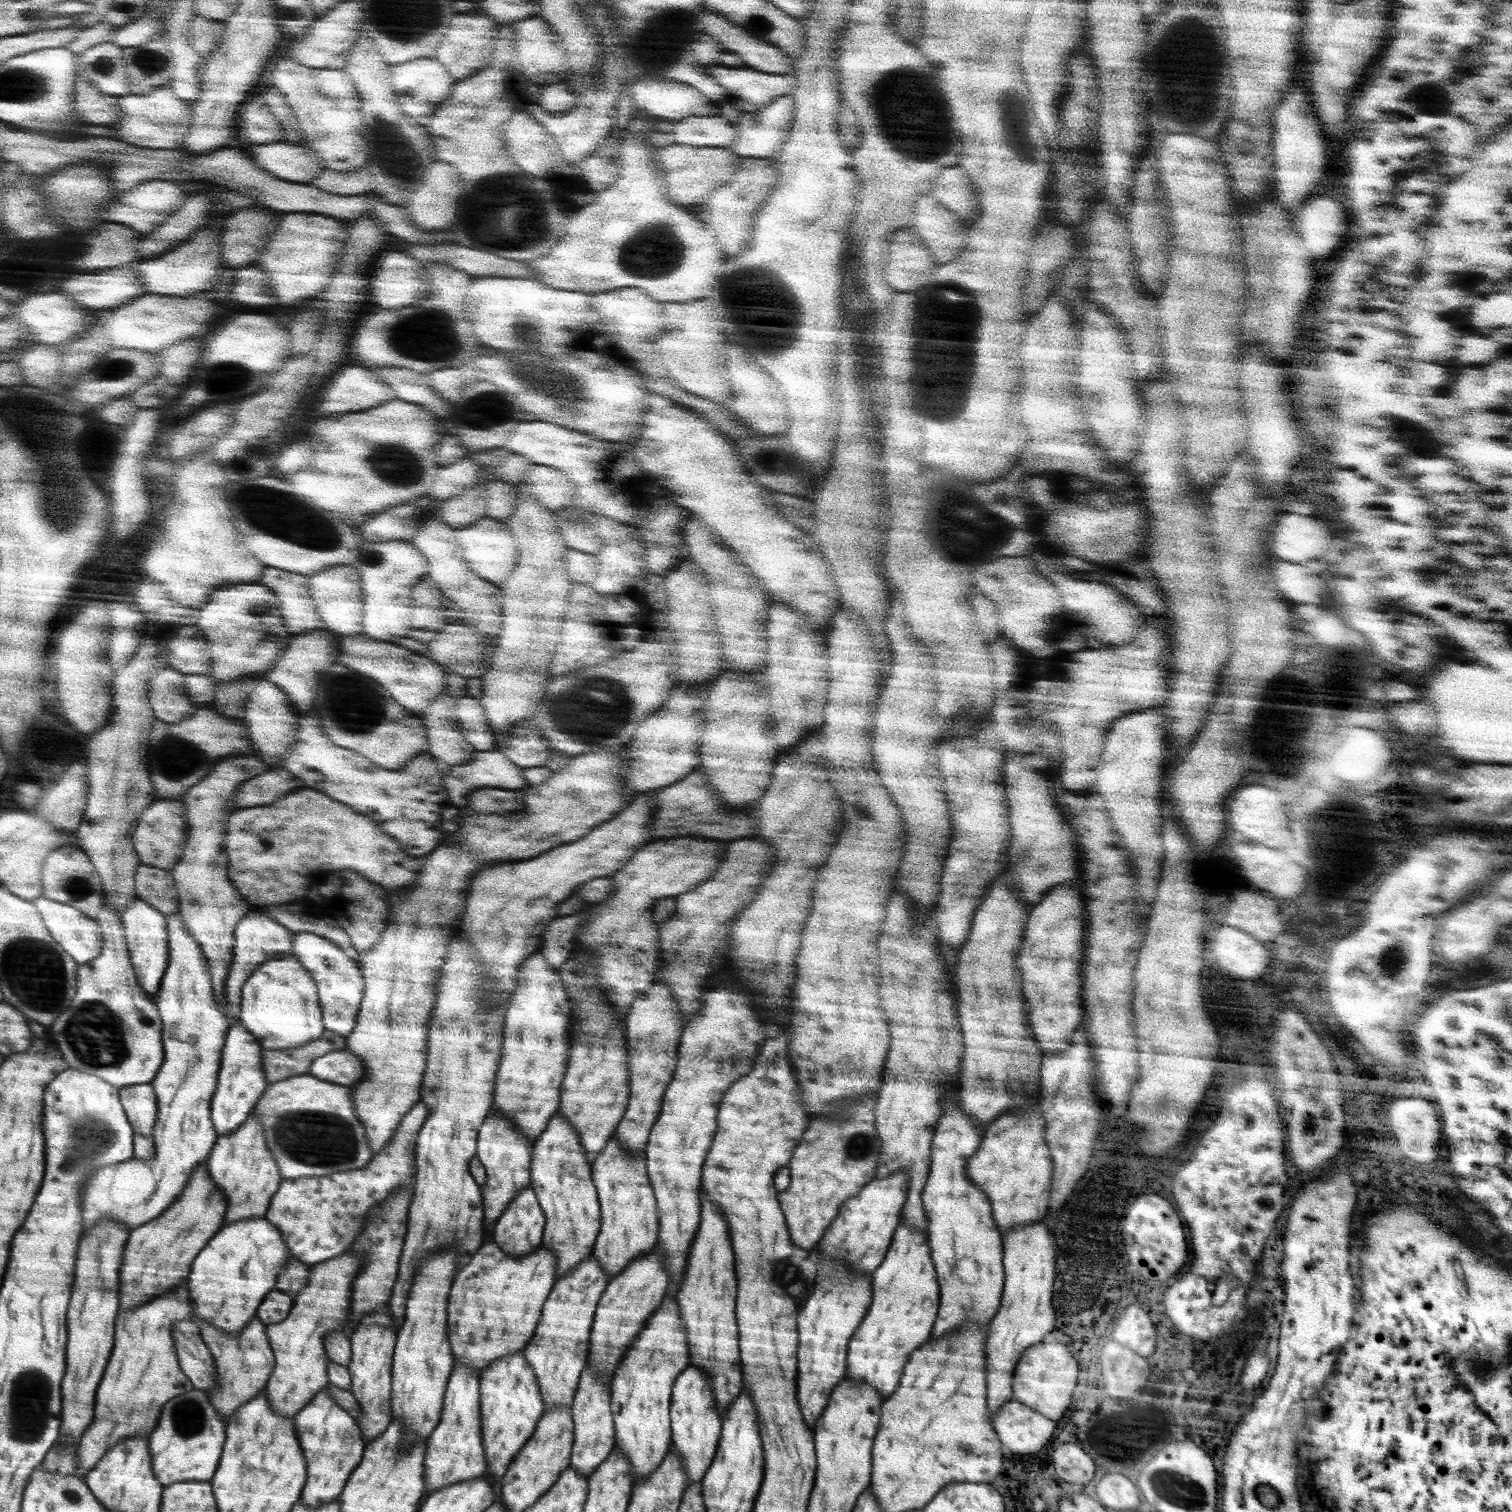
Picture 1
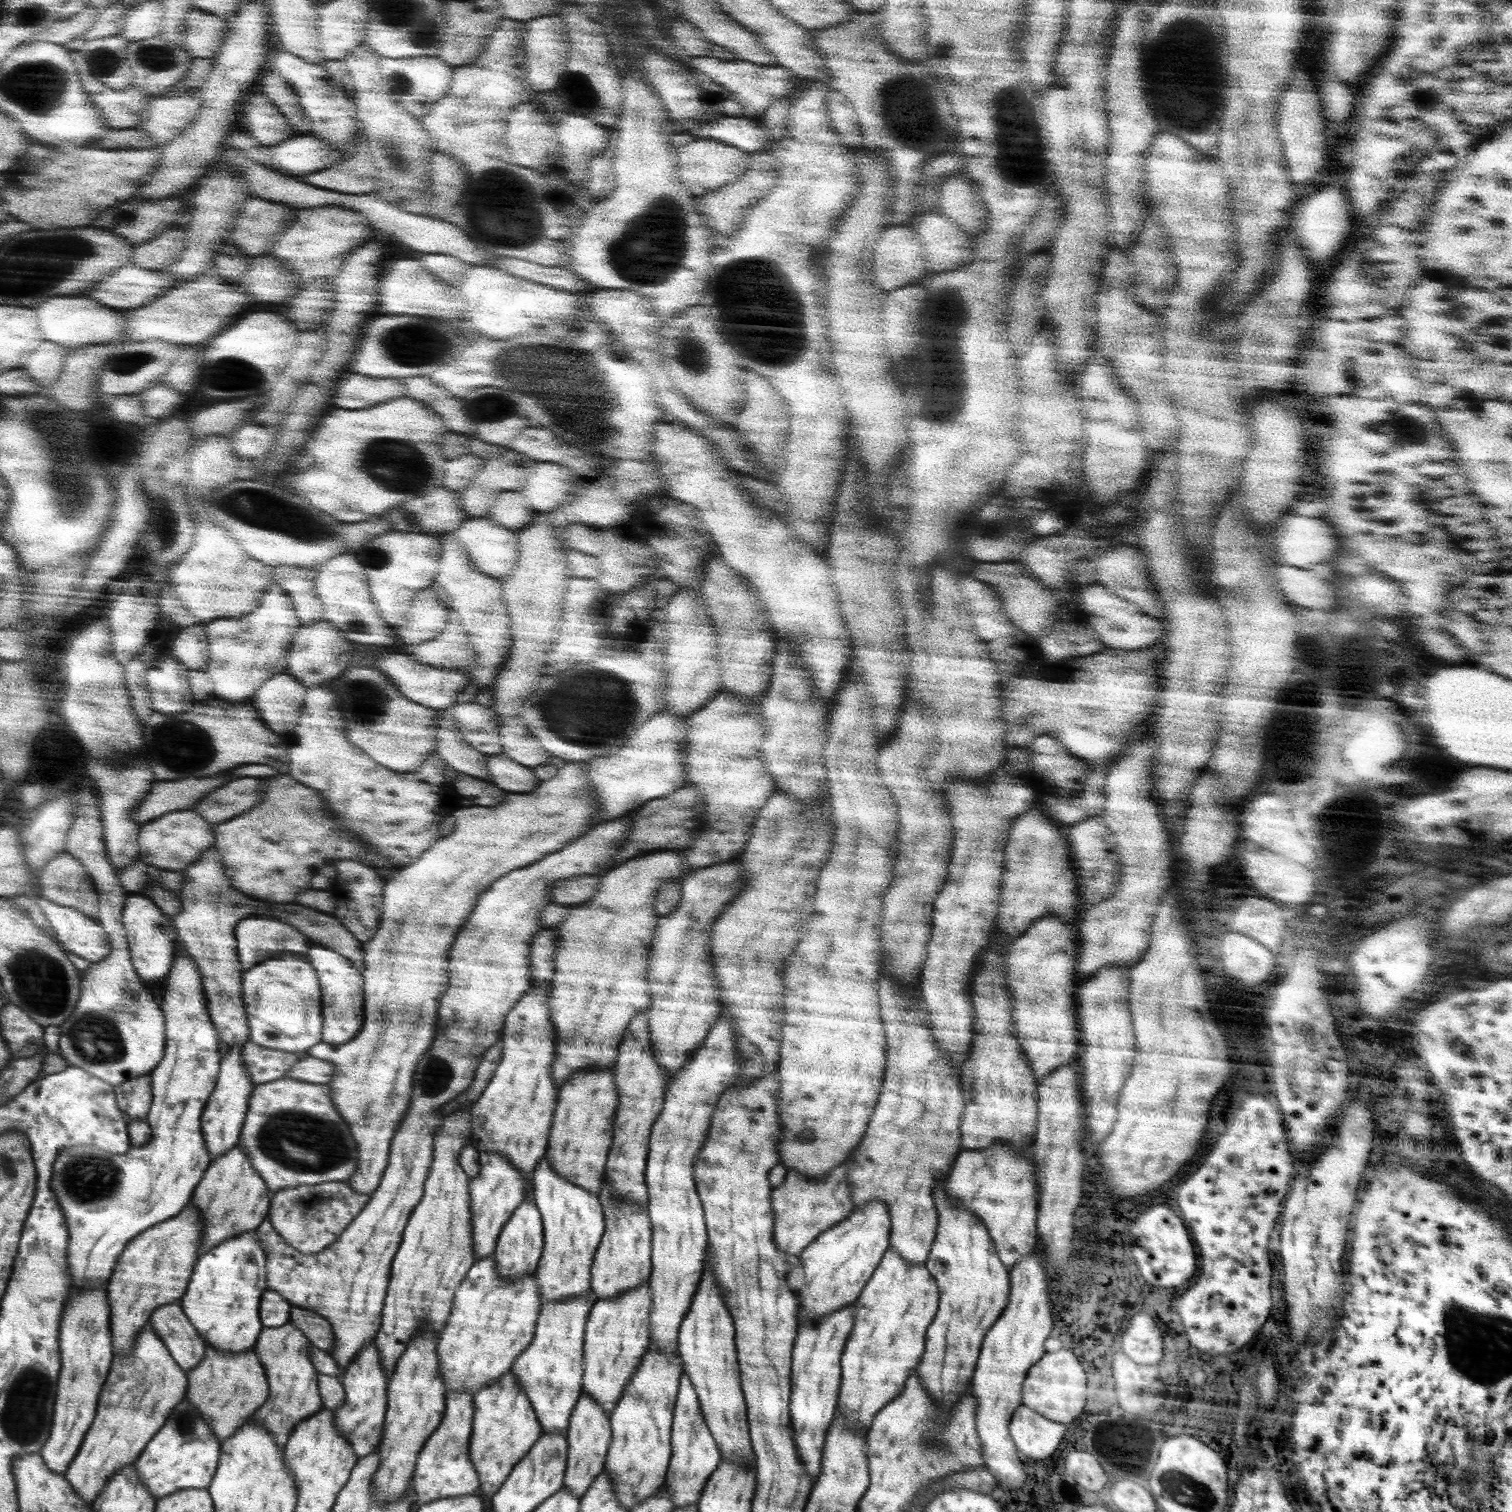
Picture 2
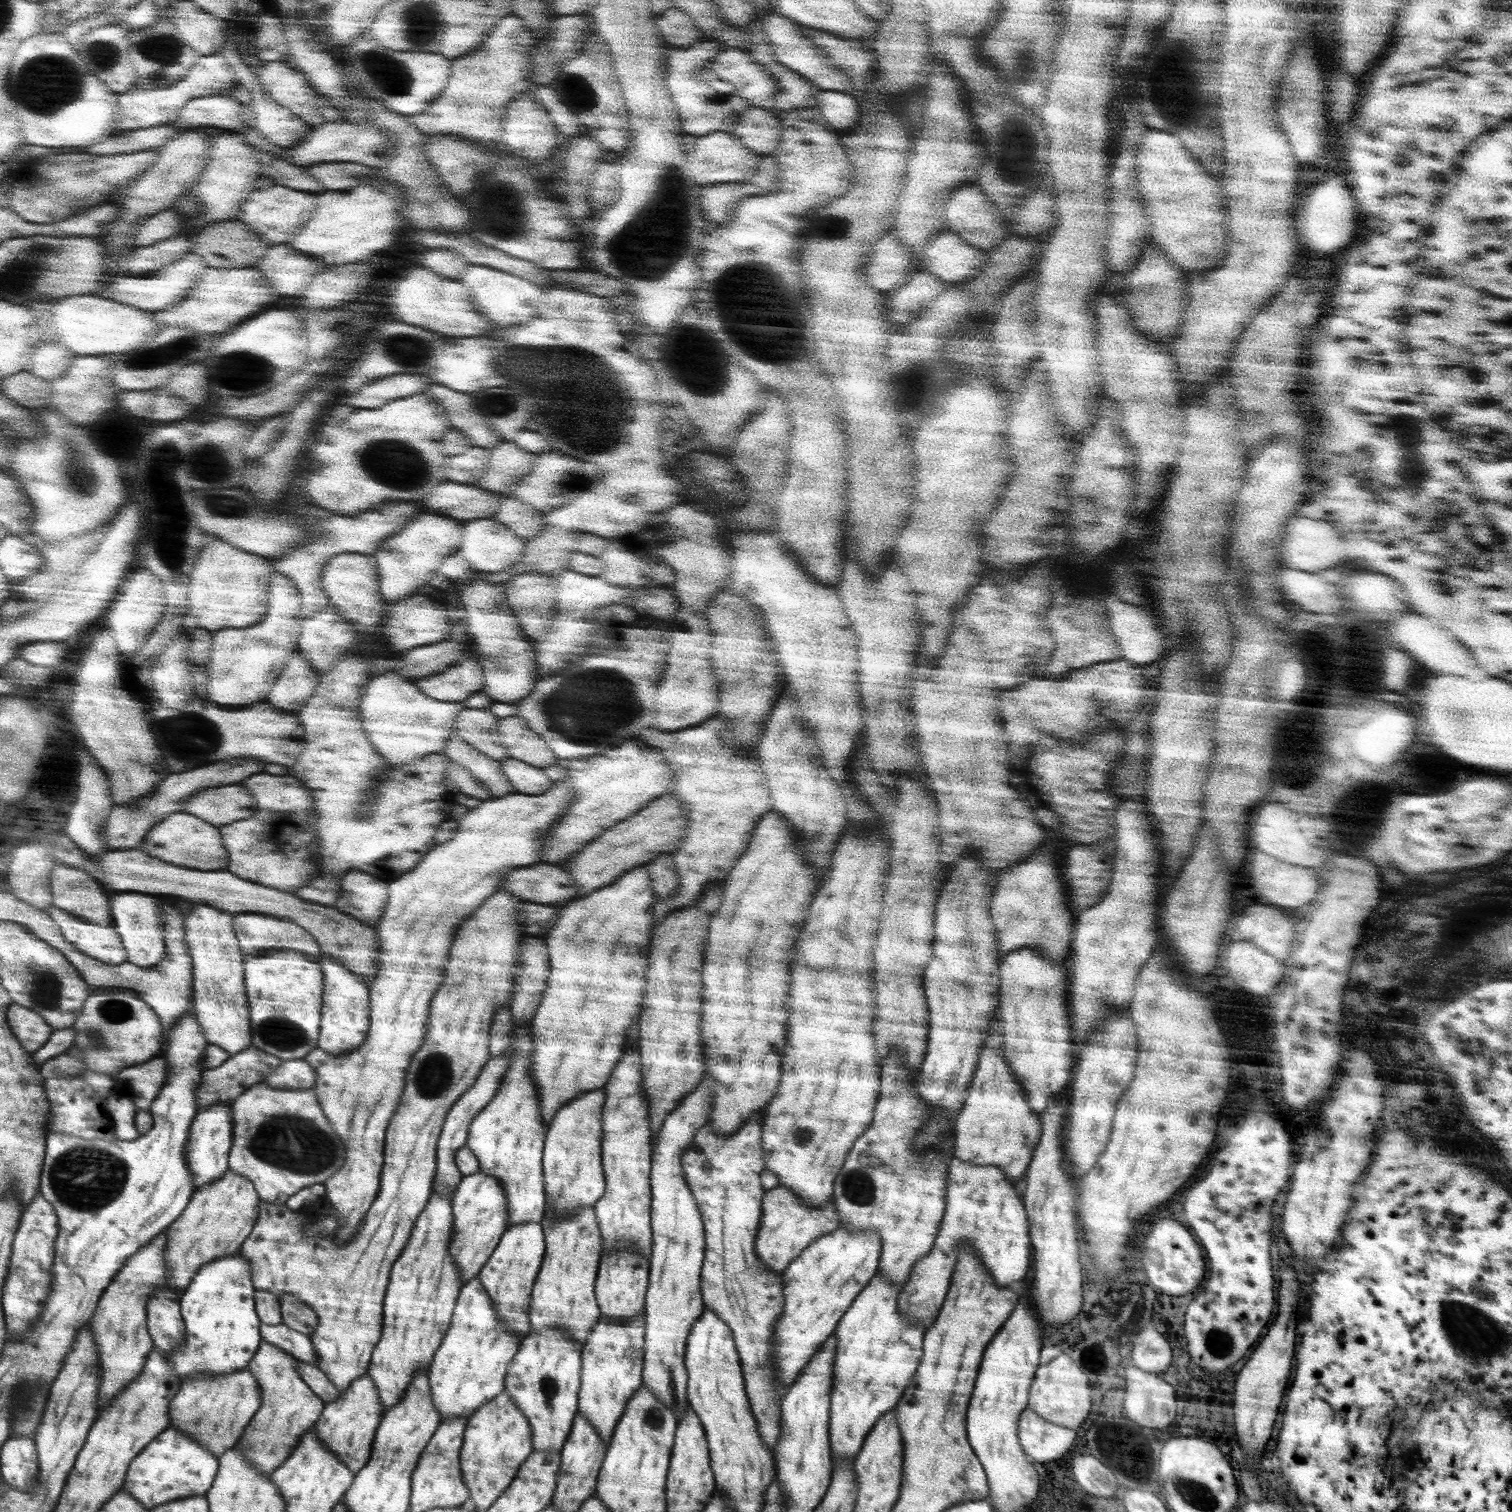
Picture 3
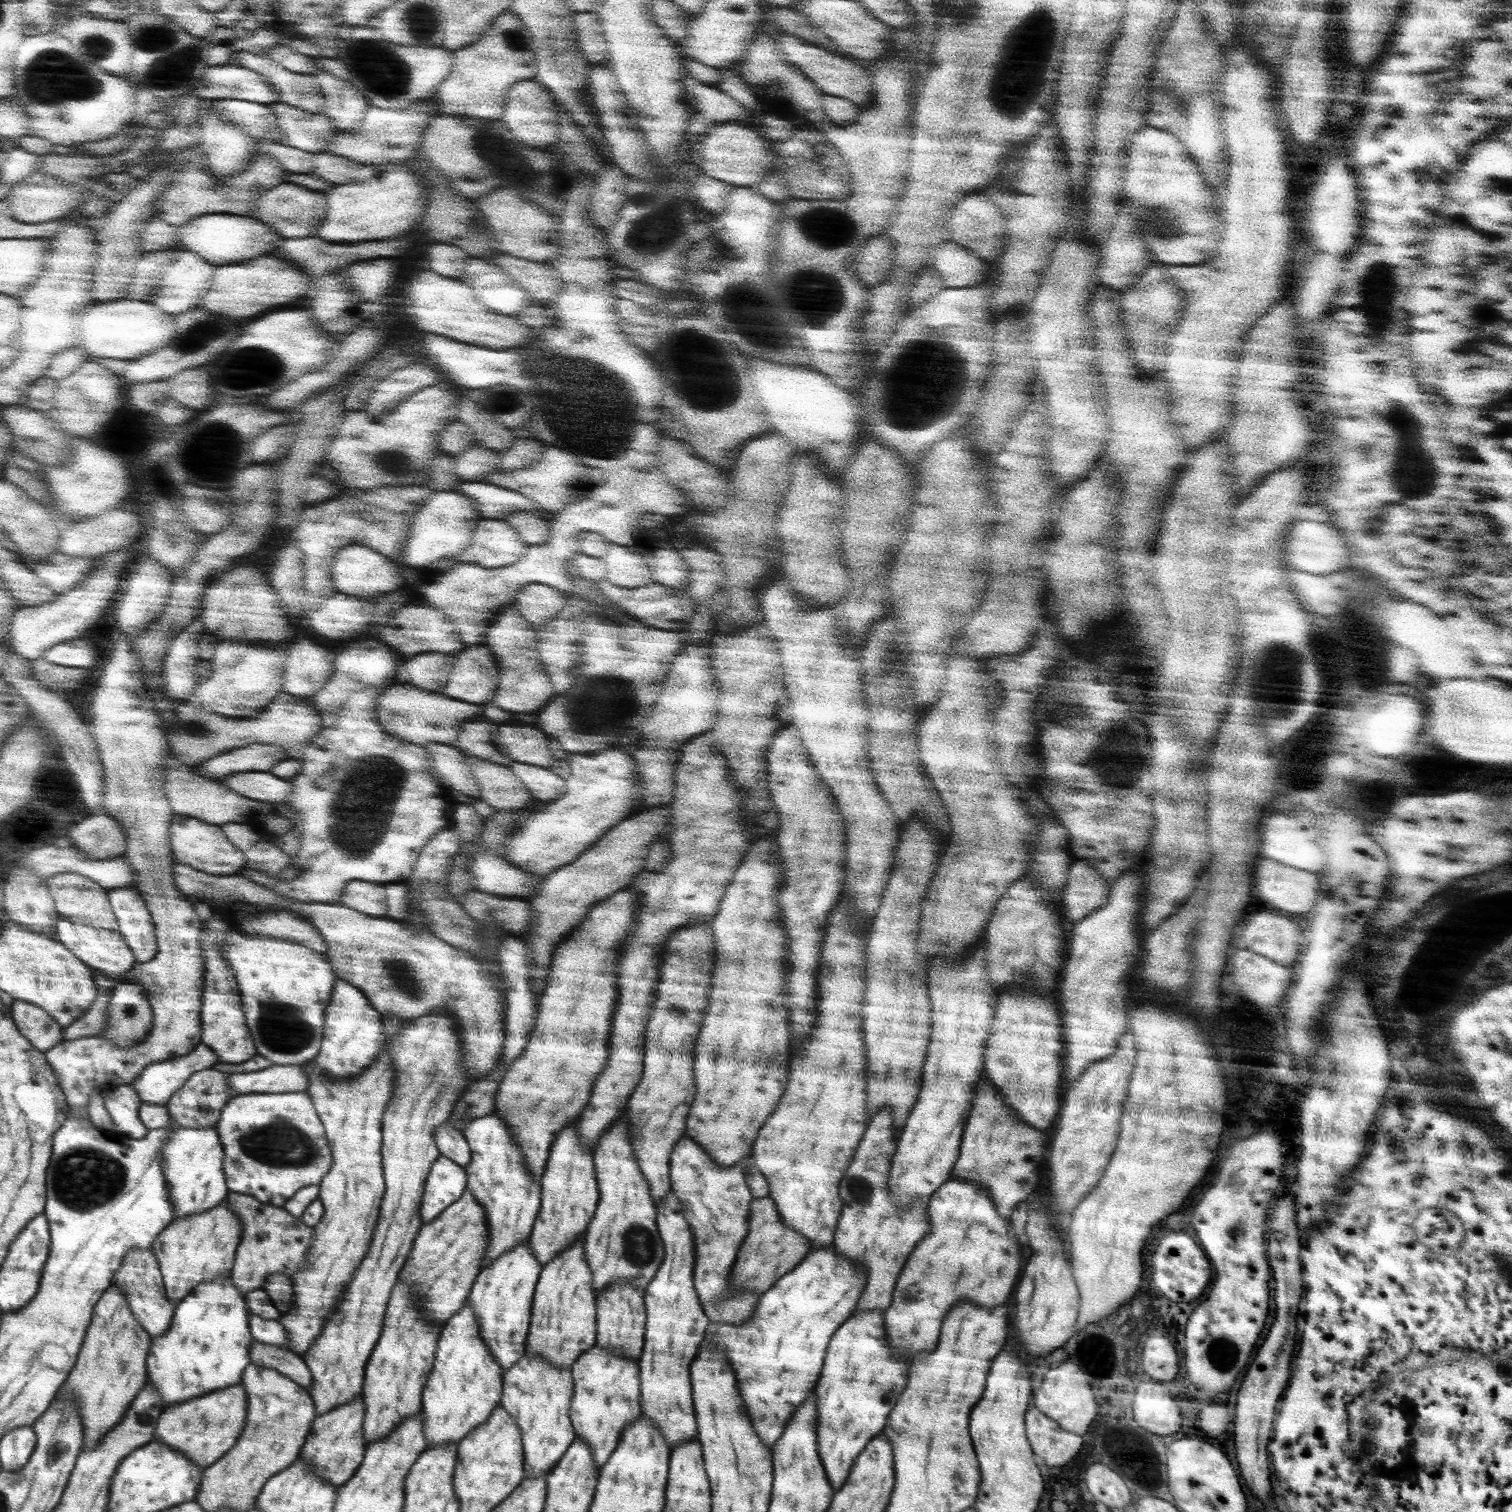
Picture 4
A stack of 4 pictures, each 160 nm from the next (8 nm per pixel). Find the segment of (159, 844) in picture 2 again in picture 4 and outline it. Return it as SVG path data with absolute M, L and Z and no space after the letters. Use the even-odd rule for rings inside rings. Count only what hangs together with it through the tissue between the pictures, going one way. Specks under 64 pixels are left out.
M177 814L174 817L174 823L169 829L170 842L173 847L173 857L179 863L186 863L194 868L201 869L212 875L230 875L238 873L240 868L244 869L244 864L248 864L247 858L244 858L242 850L232 846L220 826L214 826L206 821L198 820L196 817L190 817L185 814Z

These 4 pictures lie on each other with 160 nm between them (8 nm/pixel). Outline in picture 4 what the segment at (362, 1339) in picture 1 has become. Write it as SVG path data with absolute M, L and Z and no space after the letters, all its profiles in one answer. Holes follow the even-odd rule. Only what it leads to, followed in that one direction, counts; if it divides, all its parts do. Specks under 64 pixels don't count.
M363 1395L330 1412L318 1414L313 1420L312 1431L300 1458L305 1460L305 1464L313 1464L313 1468L317 1469L317 1476L324 1477L330 1484L340 1488L356 1474L368 1450L364 1433L365 1416L366 1404Z

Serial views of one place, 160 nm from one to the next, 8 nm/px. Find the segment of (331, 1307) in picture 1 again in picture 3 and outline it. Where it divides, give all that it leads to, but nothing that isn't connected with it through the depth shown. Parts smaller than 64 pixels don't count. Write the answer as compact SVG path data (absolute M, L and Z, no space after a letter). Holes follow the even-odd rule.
M264 1341L248 1364L261 1390L261 1403L236 1447L246 1453L249 1460L265 1474L273 1473L285 1463L305 1433L321 1418L326 1407L326 1402L302 1379L298 1366L300 1363L292 1353Z

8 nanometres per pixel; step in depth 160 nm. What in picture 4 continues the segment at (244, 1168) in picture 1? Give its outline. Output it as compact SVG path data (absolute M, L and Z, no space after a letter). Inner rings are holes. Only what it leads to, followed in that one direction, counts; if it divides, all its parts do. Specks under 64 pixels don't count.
M228 1196L217 1207L209 1208L208 1211L174 1219L173 1223L157 1236L151 1248L160 1265L165 1292L170 1302L177 1306L190 1292L195 1291L199 1284L231 1276L243 1234L243 1222L236 1211L230 1209Z

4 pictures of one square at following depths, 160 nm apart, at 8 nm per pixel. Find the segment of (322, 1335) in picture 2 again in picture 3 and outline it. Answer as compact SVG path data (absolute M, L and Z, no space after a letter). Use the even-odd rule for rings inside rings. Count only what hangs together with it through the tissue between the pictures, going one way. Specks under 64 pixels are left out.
M278 1295L278 1298L281 1300L282 1323L309 1337L312 1336L319 1323L317 1312L306 1303L300 1302L296 1296Z

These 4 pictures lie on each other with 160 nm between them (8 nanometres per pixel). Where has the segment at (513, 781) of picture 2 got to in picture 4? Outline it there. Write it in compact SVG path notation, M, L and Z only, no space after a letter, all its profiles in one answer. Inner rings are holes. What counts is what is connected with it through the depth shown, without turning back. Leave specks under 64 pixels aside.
M513 762L509 768L526 785L533 797L542 801L555 801L565 795L568 785L565 779L558 776L551 768L540 765Z

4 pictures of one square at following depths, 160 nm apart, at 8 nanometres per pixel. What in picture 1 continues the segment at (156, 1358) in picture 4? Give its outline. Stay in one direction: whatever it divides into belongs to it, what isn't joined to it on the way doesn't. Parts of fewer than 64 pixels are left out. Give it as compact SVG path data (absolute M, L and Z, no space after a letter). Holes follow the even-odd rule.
M254 1217L228 1223L222 1226L217 1235L206 1243L204 1250L193 1260L192 1270L187 1278L187 1284L192 1298L192 1307L196 1318L216 1325L225 1332L241 1331L260 1309L265 1297L274 1290L280 1272L290 1264L292 1251L278 1226L270 1222L269 1218Z

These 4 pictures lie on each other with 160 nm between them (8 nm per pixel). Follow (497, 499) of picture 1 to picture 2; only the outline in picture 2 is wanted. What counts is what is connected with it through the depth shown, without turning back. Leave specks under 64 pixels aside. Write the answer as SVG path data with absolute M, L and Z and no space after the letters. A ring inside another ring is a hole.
M507 491L500 492L500 498L491 506L486 517L510 530L522 530L533 522L534 512L528 508L522 494Z

